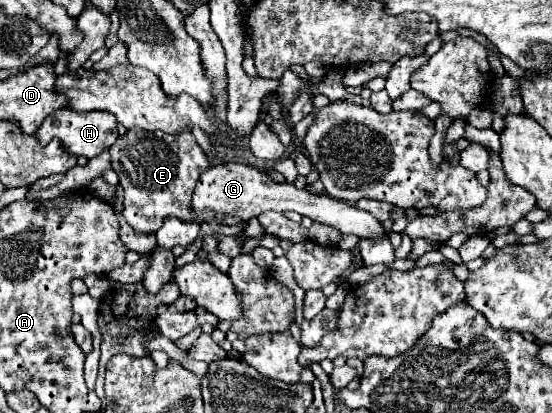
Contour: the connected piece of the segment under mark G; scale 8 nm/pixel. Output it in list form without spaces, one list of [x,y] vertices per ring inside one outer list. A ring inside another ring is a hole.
[[[223,164],[223,166],[213,166],[201,174],[197,180],[197,188],[193,190],[193,212],[197,220],[209,222],[215,220],[217,224],[241,224],[251,220],[253,216],[259,216],[265,210],[275,210],[275,212],[285,212],[285,210],[295,210],[301,216],[307,216],[315,222],[327,224],[337,228],[341,234],[355,234],[359,238],[375,238],[381,236],[385,230],[381,228],[381,222],[373,218],[369,212],[363,212],[355,208],[349,202],[335,200],[331,196],[317,196],[303,190],[297,190],[295,186],[283,182],[277,184],[273,182],[267,174],[261,174],[257,168],[247,166],[247,164]]]

